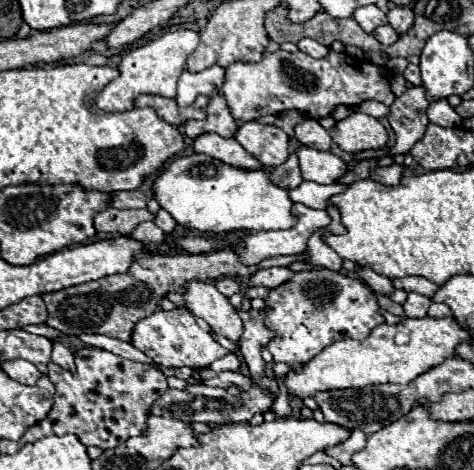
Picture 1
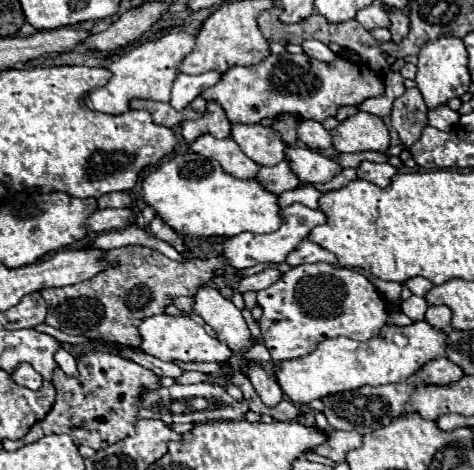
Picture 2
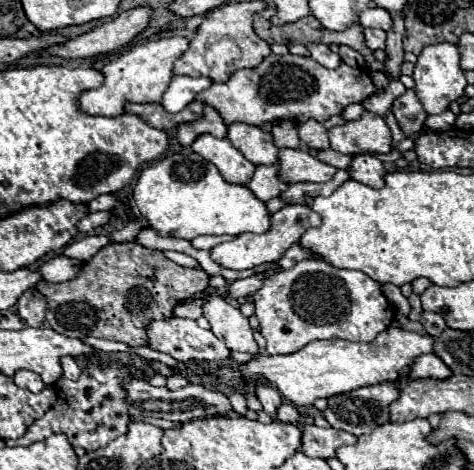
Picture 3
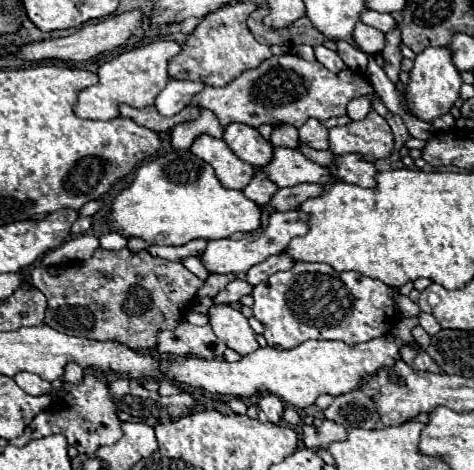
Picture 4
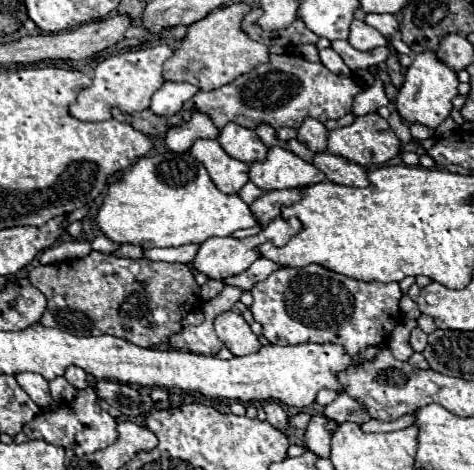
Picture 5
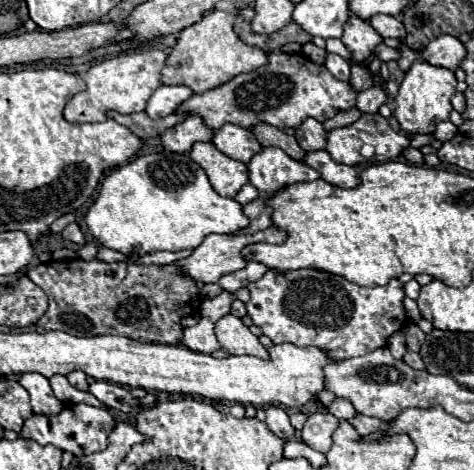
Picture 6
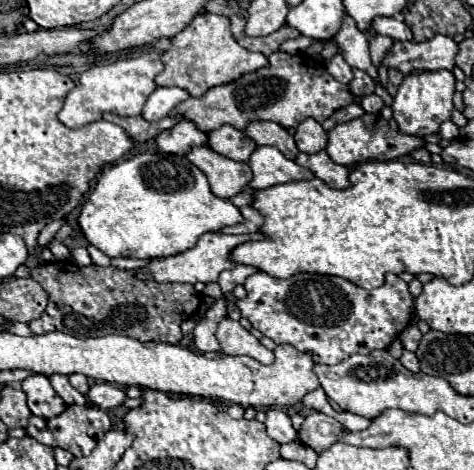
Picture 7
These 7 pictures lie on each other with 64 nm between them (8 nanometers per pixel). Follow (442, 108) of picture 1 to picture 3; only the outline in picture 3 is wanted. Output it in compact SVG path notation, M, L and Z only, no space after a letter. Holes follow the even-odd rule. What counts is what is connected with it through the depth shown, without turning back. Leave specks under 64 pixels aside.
M450 109L445 110L442 114L428 115L425 126L437 132L446 132L455 127L457 116L452 114Z

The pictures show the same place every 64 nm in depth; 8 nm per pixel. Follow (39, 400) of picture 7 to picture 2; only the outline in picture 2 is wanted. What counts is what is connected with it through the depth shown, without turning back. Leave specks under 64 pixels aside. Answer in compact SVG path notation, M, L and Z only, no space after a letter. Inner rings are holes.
M22 364L20 368L16 368L16 372L12 374L12 378L14 378L14 382L18 386L26 386L30 390L38 390L42 386L40 374L34 368L28 368L28 364Z

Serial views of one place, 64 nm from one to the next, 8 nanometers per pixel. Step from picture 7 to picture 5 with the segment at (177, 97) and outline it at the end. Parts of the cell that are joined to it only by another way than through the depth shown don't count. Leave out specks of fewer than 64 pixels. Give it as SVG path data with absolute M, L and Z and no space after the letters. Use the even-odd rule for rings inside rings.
M164 82L162 88L158 88L152 96L150 110L156 116L174 116L182 110L182 104L190 100L198 92L196 86L192 84L178 84L178 82Z

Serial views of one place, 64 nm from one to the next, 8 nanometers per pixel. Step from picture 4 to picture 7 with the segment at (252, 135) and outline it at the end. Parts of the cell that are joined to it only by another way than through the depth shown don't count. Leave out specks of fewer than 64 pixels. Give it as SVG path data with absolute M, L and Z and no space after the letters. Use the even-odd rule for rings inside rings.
M220 126L212 132L208 132L208 148L212 148L214 152L236 160L236 162L246 162L250 158L250 154L254 152L256 144L252 144L252 140L248 140L248 136L244 136L244 132L232 128L232 126Z

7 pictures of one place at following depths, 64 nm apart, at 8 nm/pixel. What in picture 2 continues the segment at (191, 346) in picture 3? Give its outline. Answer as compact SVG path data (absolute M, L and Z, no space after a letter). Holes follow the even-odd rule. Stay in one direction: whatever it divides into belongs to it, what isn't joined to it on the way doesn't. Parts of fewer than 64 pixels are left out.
M162 314L162 316L160 316L160 324L158 324L158 316L150 316L148 320L144 320L144 324L140 324L140 334L142 334L140 348L146 354L152 354L152 356L166 360L166 362L172 362L172 360L180 360L180 362L224 362L232 356L232 350L226 344L210 337L202 326L188 316L168 316L168 314Z

